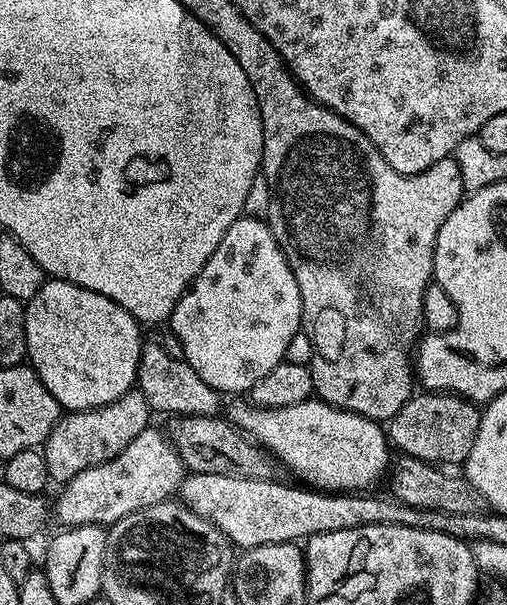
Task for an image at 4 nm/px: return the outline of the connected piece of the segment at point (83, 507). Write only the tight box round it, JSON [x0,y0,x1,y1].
[52,427,184,527]

